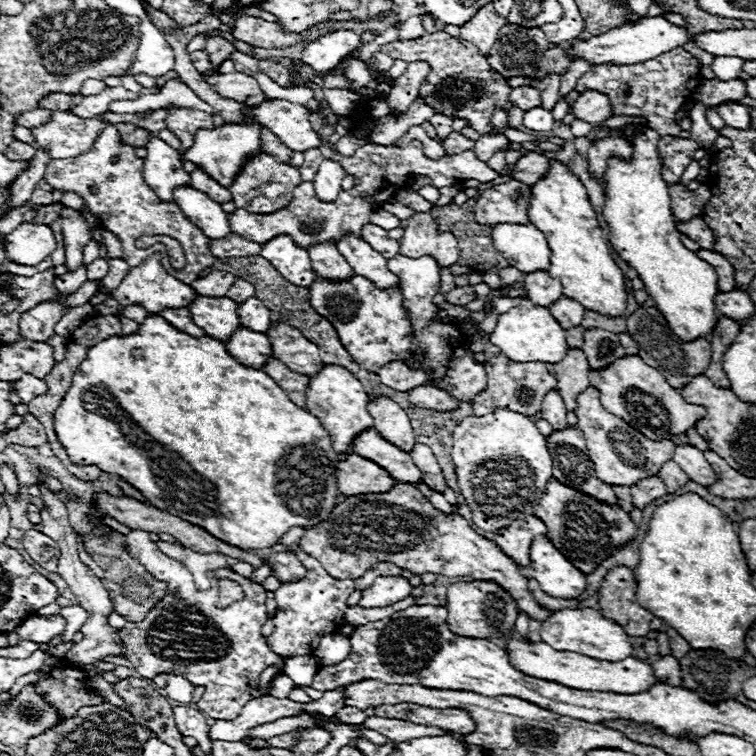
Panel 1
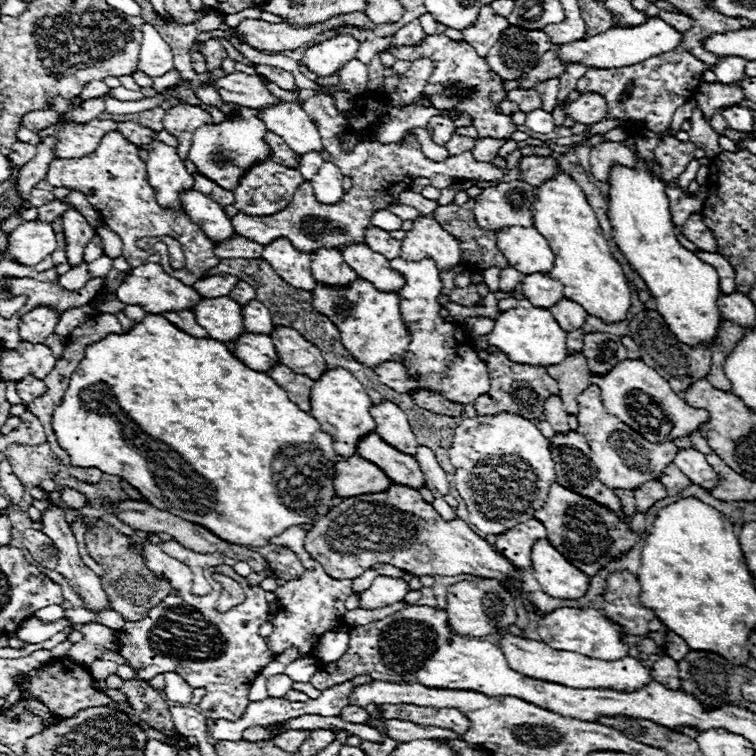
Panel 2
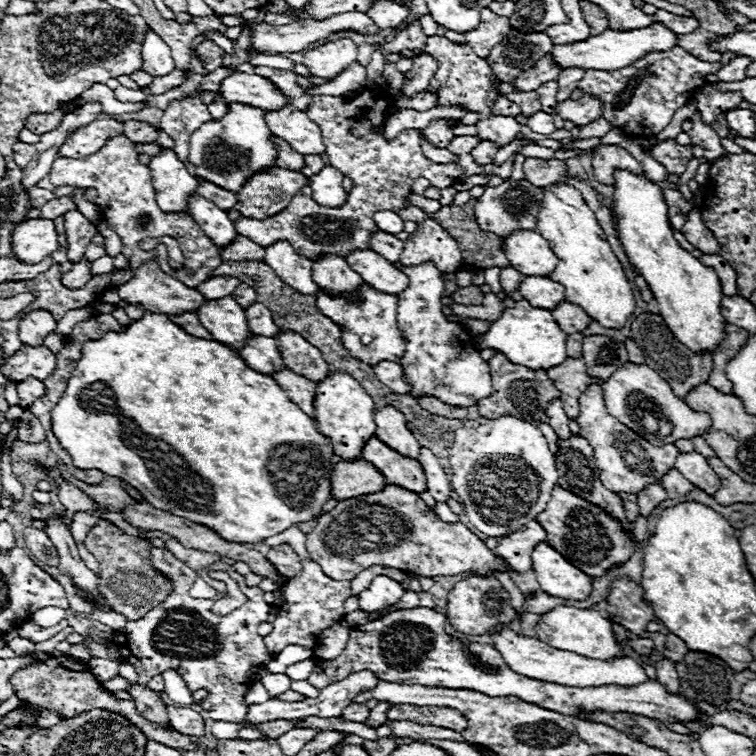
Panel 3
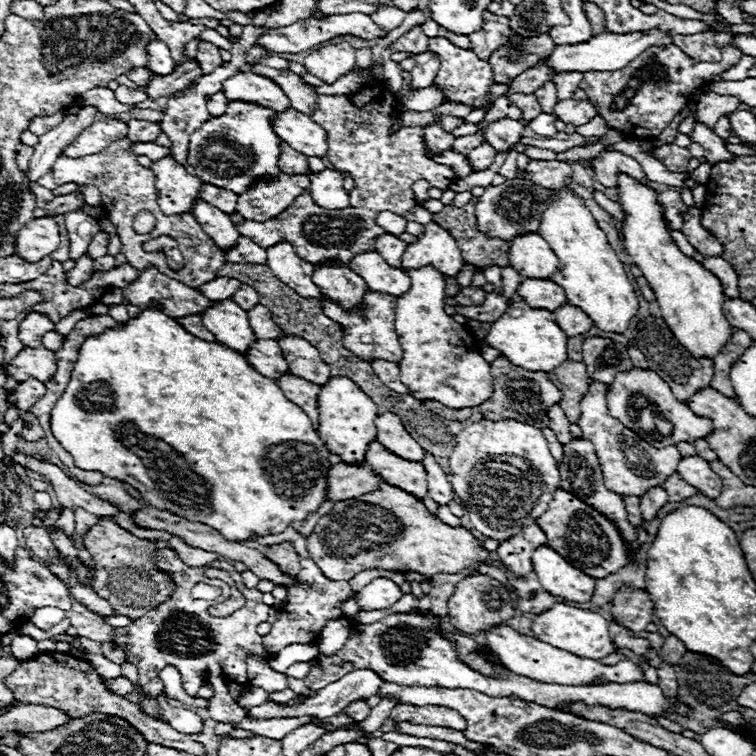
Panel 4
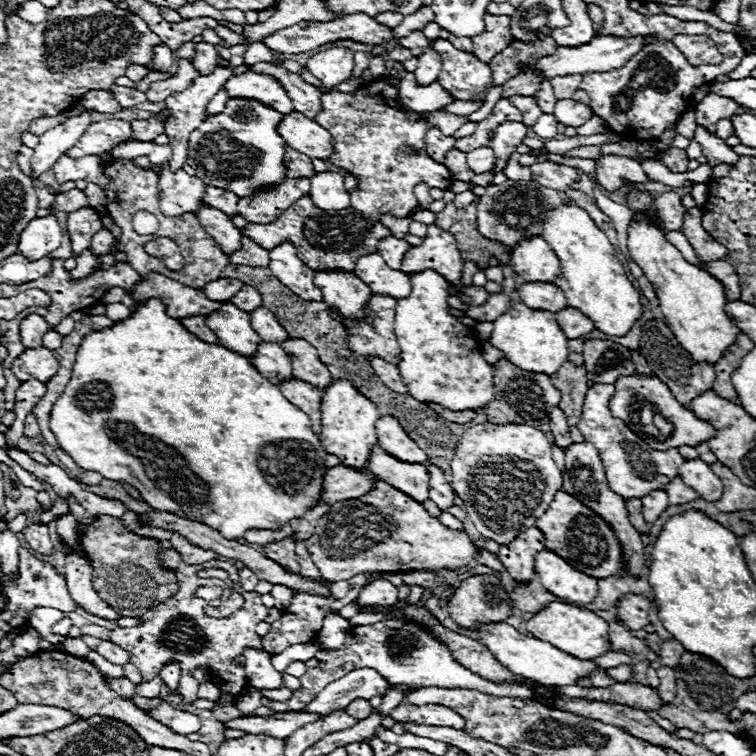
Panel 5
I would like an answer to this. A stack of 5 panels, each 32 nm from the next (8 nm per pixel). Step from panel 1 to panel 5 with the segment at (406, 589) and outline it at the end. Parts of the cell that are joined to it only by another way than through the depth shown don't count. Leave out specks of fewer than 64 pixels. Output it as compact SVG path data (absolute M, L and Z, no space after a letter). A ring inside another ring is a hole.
M374 580L362 588L356 602L360 606L392 606L398 602L398 588L390 580Z

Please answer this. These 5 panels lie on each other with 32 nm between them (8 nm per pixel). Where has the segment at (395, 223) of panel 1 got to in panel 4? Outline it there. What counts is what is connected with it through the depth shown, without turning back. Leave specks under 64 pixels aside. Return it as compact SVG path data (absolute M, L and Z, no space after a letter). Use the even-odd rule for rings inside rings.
M382 211L377 215L376 223L386 232L399 236L406 231L407 220L390 211Z

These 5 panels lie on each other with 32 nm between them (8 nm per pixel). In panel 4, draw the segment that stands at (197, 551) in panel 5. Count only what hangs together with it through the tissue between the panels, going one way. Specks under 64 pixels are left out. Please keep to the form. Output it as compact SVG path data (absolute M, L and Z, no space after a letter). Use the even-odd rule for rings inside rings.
M172 536L168 540L168 548L174 550L178 554L178 558L182 558L182 562L186 562L190 568L200 568L200 566L206 566L208 562L214 562L214 560L220 560L218 554L214 552L204 552L204 550L194 550L192 546L186 546L180 538Z

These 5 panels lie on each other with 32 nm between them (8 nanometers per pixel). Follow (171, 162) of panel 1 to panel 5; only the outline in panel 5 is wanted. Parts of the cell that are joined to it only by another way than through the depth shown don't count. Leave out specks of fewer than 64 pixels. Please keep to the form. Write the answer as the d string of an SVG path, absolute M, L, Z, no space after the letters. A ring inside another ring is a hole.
M170 164L160 168L158 176L158 190L160 190L160 210L166 216L178 216L184 212L196 212L202 200L202 190L206 184L196 178L188 176L182 168L176 172L170 170Z

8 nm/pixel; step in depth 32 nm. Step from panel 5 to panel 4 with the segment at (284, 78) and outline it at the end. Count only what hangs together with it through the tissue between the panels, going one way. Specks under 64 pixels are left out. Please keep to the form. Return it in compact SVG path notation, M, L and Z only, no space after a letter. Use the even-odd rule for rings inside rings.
M254 64L252 72L272 78L284 90L284 94L290 98L290 104L296 110L302 110L304 114L310 114L310 110L314 110L314 102L316 102L314 88L306 86L298 74L294 74L290 70L276 70L276 68L270 68L264 64Z

